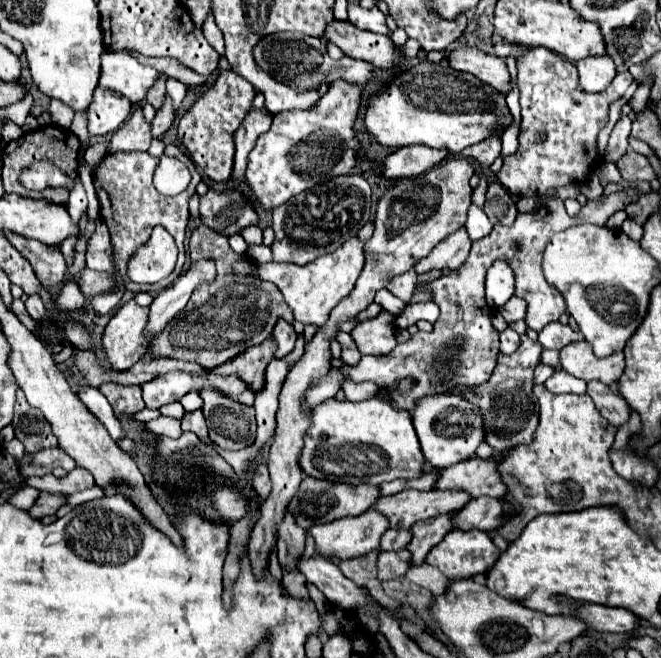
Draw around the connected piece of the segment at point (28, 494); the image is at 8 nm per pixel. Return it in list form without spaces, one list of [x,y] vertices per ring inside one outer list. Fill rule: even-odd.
[[[22,488],[20,492],[16,492],[10,498],[10,502],[14,502],[14,506],[20,506],[20,508],[30,508],[36,498],[38,498],[38,490],[34,490],[34,488]]]

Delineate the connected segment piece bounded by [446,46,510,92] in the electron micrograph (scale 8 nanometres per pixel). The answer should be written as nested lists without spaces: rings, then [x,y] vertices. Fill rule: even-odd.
[[[462,46],[456,48],[448,54],[448,64],[454,70],[460,72],[470,72],[474,74],[478,80],[494,86],[500,92],[510,92],[510,74],[506,70],[504,58],[492,56],[482,52],[480,48],[470,48],[470,46]]]

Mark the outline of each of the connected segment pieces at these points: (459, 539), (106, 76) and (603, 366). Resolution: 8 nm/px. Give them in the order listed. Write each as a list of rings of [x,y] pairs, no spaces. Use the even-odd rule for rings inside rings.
[[[452,530],[446,538],[430,550],[426,562],[436,566],[450,580],[472,578],[490,570],[498,560],[498,548],[490,534],[480,530]]]
[[[104,52],[102,54],[102,74],[100,84],[108,90],[118,90],[130,102],[138,104],[144,100],[148,88],[158,78],[158,72],[150,66],[142,66],[128,52]]]
[[[578,340],[570,342],[570,346],[564,346],[560,350],[560,364],[568,374],[586,382],[598,380],[602,384],[612,384],[624,372],[624,352],[598,358],[594,356],[586,340]]]

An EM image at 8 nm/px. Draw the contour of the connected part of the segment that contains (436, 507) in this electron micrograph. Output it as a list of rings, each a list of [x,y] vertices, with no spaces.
[[[402,490],[392,496],[380,496],[374,502],[374,510],[388,518],[390,528],[408,530],[418,520],[460,510],[468,500],[470,496],[458,490]]]

